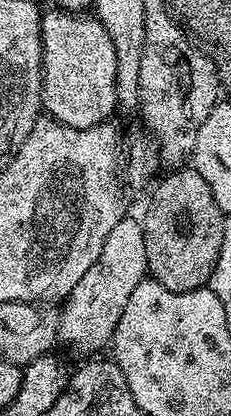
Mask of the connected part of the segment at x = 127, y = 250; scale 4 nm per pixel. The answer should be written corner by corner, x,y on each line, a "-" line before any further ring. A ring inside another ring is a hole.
124,216
112,228
101,254
84,277
63,301
58,317
58,339
76,346
80,352
92,352
111,343
120,315
137,284
147,277
146,247
141,221

